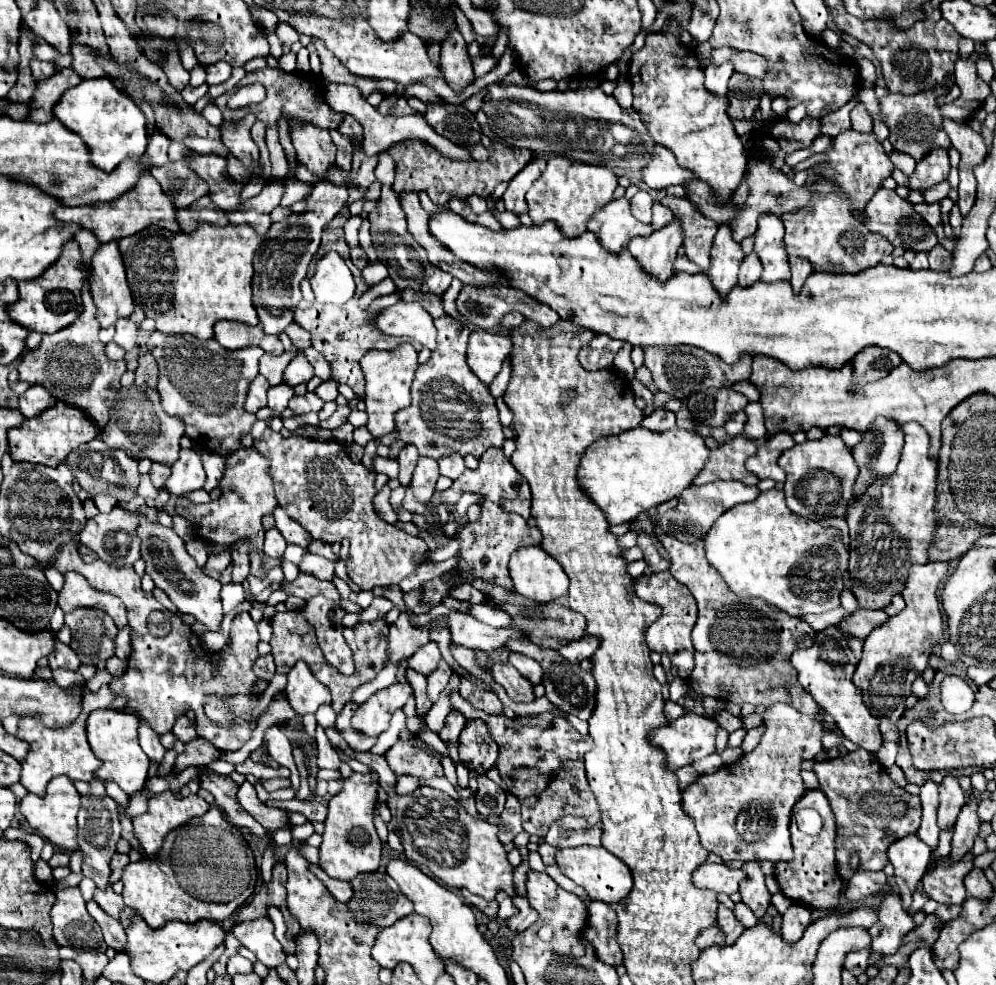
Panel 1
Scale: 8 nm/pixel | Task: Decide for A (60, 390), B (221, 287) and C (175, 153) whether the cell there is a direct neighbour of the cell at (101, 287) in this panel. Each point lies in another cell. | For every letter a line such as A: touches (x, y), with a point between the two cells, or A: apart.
A: touches (95, 305)
B: touches (125, 273)
C: apart

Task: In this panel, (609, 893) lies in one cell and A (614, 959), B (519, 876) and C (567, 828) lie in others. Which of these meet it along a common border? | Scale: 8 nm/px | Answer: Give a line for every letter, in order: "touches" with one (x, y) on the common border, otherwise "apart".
A: touches (601, 901)
B: apart
C: touches (579, 845)

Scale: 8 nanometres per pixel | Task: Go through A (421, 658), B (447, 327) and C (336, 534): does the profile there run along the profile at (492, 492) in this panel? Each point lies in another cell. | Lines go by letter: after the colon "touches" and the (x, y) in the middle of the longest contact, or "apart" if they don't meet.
A: apart
B: touches (488, 449)
C: apart

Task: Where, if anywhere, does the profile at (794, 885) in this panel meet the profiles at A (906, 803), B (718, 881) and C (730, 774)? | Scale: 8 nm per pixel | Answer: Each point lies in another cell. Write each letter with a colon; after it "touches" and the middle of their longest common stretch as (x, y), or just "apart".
A: touches (835, 834)
B: apart
C: touches (791, 845)

